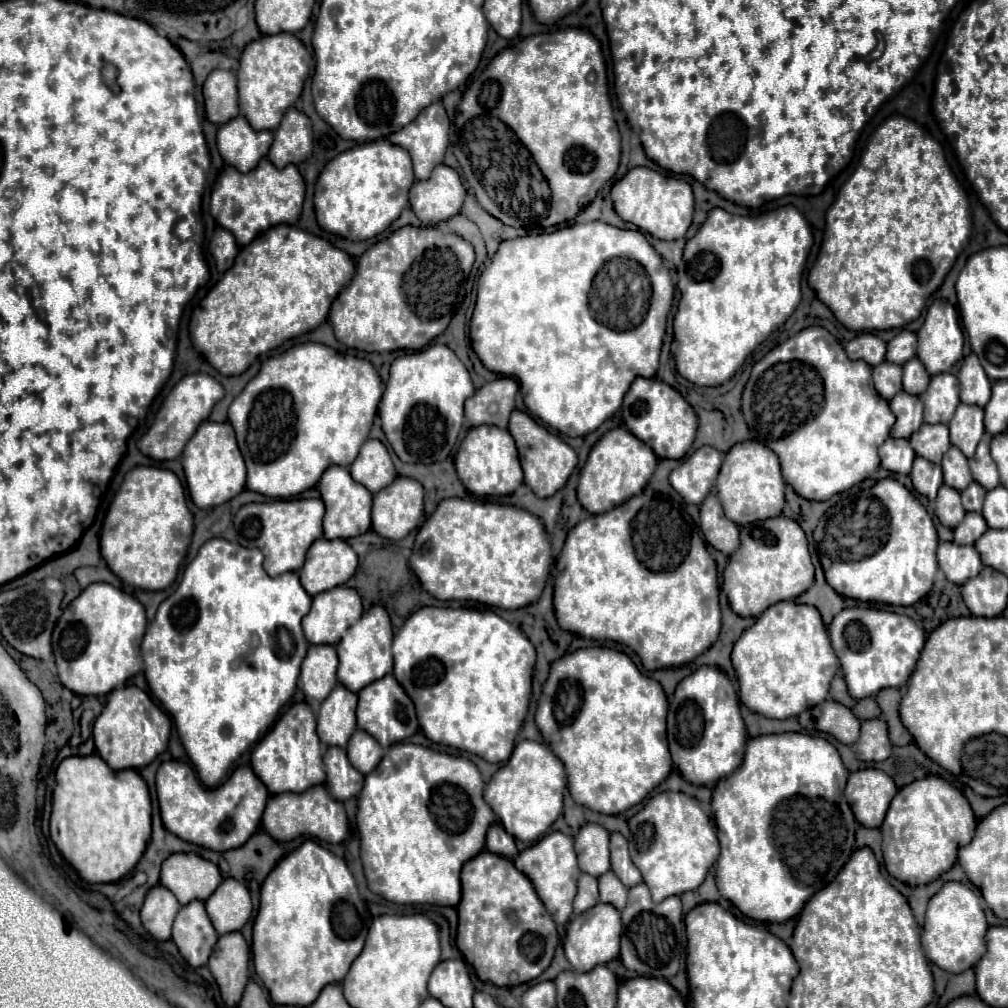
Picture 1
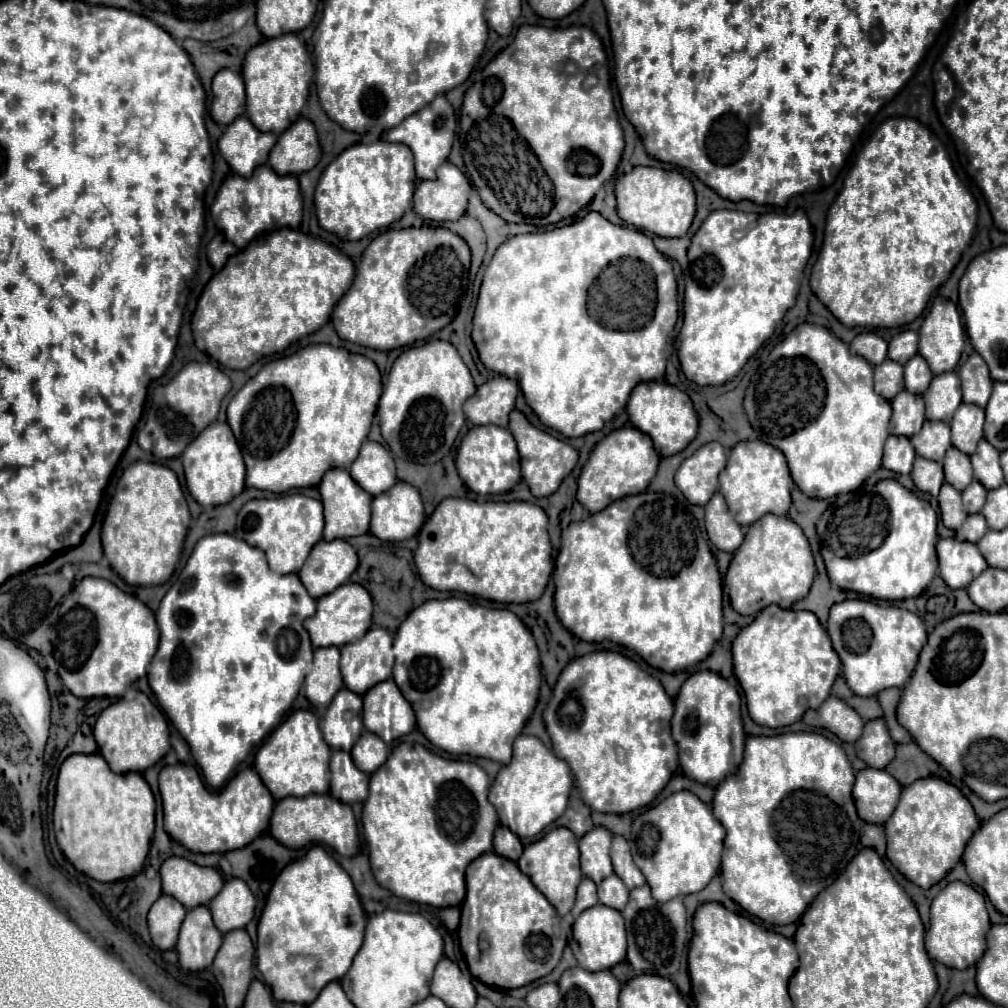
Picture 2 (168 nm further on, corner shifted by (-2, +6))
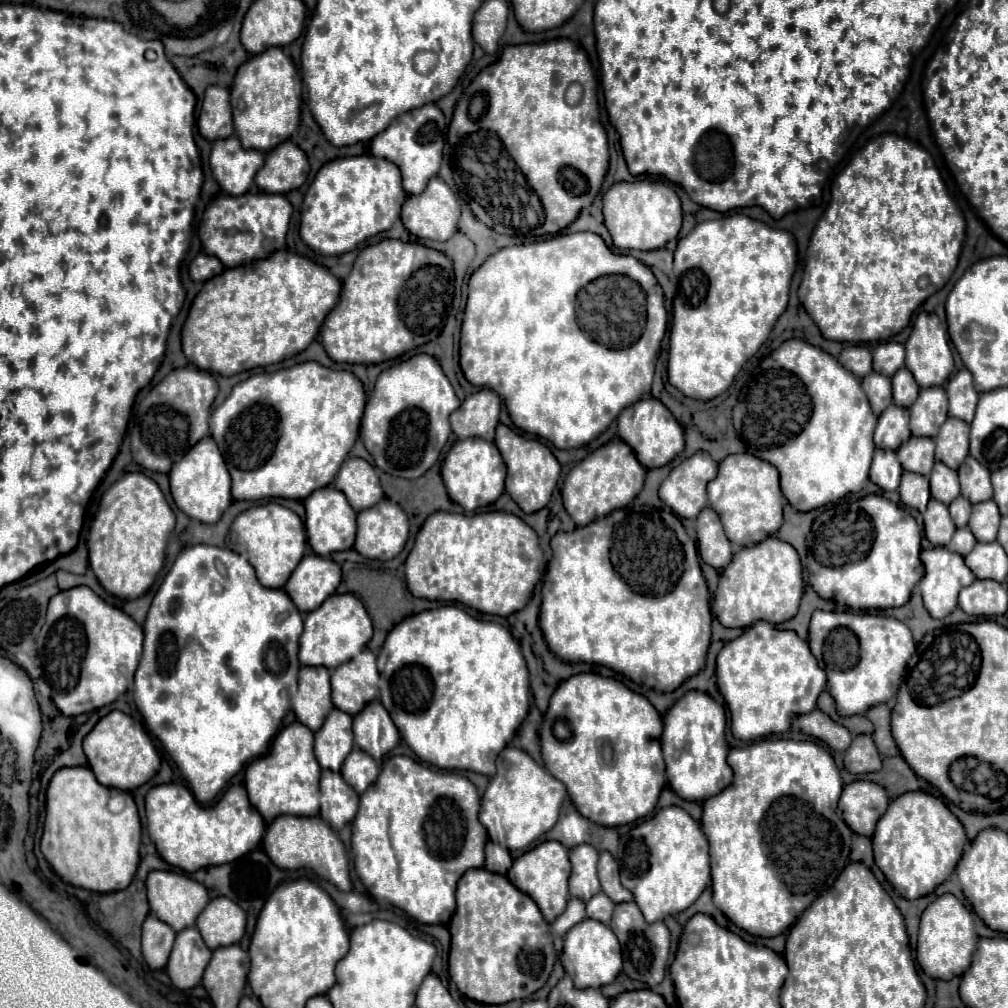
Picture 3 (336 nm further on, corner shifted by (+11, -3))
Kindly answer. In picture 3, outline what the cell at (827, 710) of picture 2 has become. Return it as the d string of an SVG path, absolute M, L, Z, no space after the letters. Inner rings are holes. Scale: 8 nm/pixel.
M814 709L808 715L796 717L794 723L792 723L792 727L798 729L798 731L802 731L804 735L810 735L810 737L816 737L816 739L824 741L834 751L846 751L848 745L850 745L850 741L852 741L850 731L846 727L838 725L836 721L832 721L820 709Z

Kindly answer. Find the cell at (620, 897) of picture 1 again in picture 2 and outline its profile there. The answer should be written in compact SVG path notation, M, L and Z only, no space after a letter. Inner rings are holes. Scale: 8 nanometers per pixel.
M615 874L605 878L605 882L597 886L597 892L599 892L599 902L615 910L623 910L629 898L629 888Z

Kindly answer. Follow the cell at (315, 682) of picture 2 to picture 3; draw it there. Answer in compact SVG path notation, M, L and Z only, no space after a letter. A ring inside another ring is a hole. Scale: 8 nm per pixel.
M302 667L298 693L292 697L292 709L298 721L312 731L318 731L332 707L330 671L326 667Z

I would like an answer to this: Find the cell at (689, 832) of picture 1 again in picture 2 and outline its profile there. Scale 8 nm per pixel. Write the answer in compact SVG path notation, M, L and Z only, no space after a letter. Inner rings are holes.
M683 790L683 792L667 796L661 804L649 808L647 812L635 818L633 832L631 832L633 862L647 878L653 898L657 898L657 902L667 902L675 896L699 892L709 884L709 880L719 872L719 866L721 866L723 840L725 840L725 828L713 818L711 808L703 804L695 794Z

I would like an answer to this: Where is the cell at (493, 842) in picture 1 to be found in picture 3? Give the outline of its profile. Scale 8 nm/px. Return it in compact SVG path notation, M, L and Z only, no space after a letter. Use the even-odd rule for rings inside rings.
M488 841L486 843L486 865L484 867L488 871L492 871L492 873L506 875L506 871L512 867L512 855L510 855L510 851L502 849L498 843Z

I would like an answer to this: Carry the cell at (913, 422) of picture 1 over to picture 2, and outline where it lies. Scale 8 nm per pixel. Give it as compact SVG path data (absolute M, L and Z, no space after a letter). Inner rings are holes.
M903 390L901 394L897 394L897 398L891 400L891 406L893 406L893 416L891 416L891 426L889 426L891 434L901 434L901 436L911 438L913 434L921 430L925 422L923 396L909 394L907 390Z

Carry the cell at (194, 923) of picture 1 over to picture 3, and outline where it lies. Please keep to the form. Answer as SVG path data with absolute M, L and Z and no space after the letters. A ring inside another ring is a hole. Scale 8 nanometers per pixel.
M186 927L176 933L176 943L168 959L166 971L174 987L192 989L202 979L202 973L212 957L212 951L202 941L196 927Z

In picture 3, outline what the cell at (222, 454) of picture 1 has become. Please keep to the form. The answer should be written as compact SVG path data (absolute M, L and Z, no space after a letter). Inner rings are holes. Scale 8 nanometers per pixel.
M204 437L200 443L196 443L196 447L192 447L192 451L188 451L188 455L184 455L184 459L172 465L170 489L174 503L188 517L198 519L202 523L216 523L220 519L220 515L232 503L232 495L230 495L230 475L226 463L212 437Z

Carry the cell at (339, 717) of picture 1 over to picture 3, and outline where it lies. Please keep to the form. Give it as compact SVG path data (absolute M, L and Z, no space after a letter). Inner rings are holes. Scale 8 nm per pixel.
M332 709L324 727L314 733L314 755L322 769L340 771L346 755L352 751L352 715Z

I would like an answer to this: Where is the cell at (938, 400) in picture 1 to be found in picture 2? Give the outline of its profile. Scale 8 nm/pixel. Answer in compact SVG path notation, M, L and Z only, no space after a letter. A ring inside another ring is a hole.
M955 372L937 374L923 394L925 398L925 416L927 420L951 422L957 406L961 404L961 380Z

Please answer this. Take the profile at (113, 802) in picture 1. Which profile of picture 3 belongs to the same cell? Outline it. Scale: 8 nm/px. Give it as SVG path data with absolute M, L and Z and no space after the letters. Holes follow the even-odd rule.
M62 767L54 773L50 779L48 791L46 791L46 821L44 821L44 833L40 841L40 849L46 857L46 861L54 867L54 871L70 885L98 891L98 893L110 893L120 891L130 885L132 877L138 868L141 855L141 823L138 817L136 803L130 793L120 789L104 787L96 781L90 767ZM114 795L120 795L124 799L122 811L110 811L108 803Z

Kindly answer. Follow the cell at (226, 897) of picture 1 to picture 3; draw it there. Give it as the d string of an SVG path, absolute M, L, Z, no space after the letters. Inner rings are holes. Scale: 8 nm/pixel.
M214 897L196 919L196 929L210 949L232 945L244 935L246 915L232 899Z

